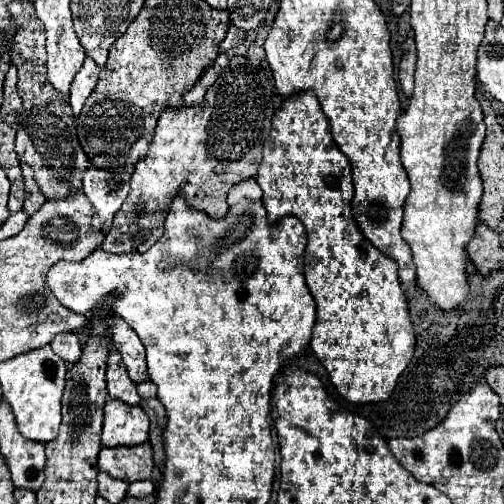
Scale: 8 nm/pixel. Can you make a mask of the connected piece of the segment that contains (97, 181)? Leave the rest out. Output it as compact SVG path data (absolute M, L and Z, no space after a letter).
M89 168L83 176L83 194L87 196L87 200L93 204L93 220L91 220L91 228L101 232L107 226L107 220L113 220L113 216L117 214L117 210L121 208L123 200L129 194L129 178L131 174L125 170L101 170L101 168Z

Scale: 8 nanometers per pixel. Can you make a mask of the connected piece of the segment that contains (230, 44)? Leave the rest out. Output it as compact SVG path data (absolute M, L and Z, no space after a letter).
M229 26L225 40L219 44L219 52L225 52L225 50L229 50L229 48L237 48L237 46L243 42L243 38L245 38L243 30L239 30L237 26Z

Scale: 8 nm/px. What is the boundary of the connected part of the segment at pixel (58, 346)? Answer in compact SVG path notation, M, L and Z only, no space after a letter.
M65 332L65 334L57 334L55 340L51 342L53 352L63 358L65 362L77 362L77 358L81 356L81 342L77 338L77 334L73 332Z

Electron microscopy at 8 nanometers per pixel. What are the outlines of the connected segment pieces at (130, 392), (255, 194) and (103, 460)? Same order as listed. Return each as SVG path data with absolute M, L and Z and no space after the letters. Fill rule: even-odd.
M111 350L107 360L107 392L111 398L121 400L129 406L137 406L141 402L135 382L127 376L127 368L121 360L121 354L117 354L115 350Z
M249 180L249 182L241 182L237 184L231 192L229 192L229 204L235 206L237 202L241 202L243 198L247 200L253 200L253 202L259 202L261 200L261 188L255 180Z
M149 442L141 446L101 448L99 452L99 470L109 474L111 478L119 478L129 484L137 480L149 480L153 468L155 462Z

